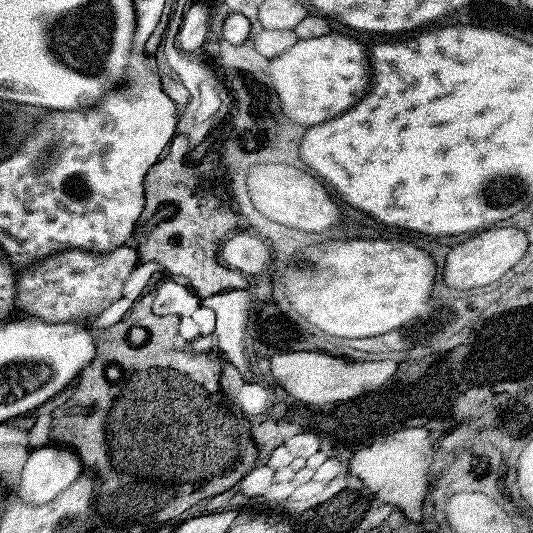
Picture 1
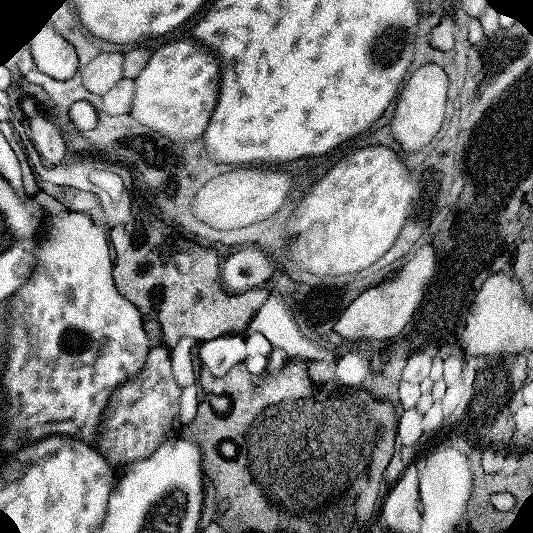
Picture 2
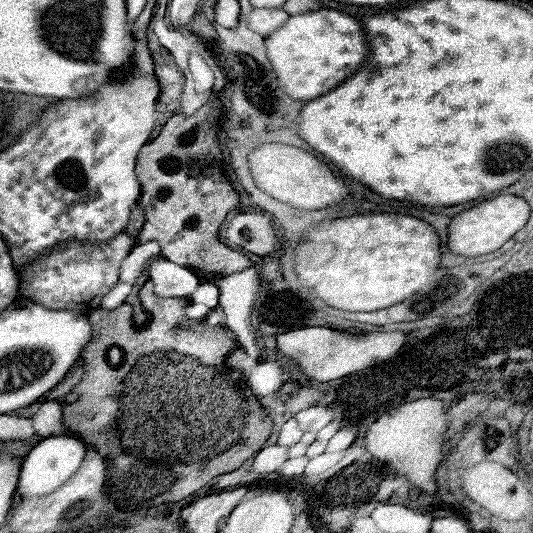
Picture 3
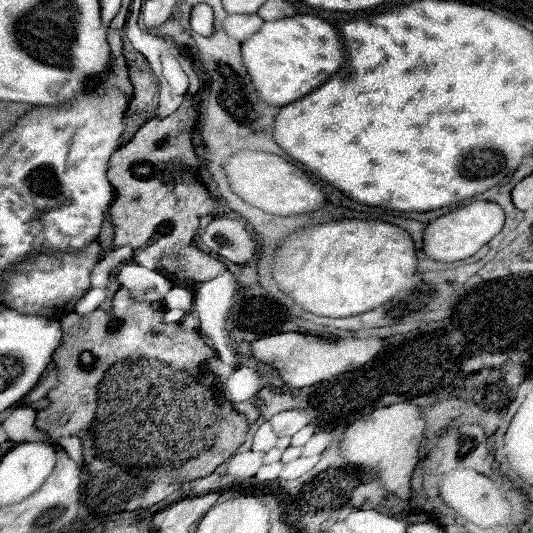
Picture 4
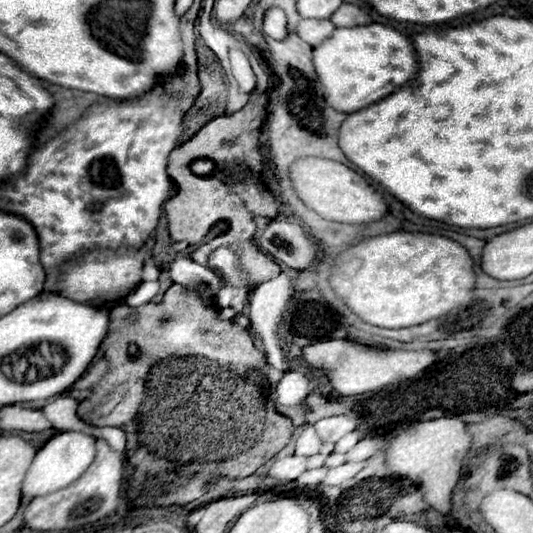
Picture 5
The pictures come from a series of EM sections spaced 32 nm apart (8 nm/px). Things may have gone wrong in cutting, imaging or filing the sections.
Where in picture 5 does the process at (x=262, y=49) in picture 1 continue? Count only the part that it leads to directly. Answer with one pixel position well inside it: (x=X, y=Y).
(x=315, y=32)

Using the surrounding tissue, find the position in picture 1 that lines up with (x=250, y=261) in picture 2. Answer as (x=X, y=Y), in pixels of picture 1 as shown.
(x=258, y=251)

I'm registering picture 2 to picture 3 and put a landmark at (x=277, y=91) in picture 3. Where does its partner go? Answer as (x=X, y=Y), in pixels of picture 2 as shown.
(x=176, y=143)

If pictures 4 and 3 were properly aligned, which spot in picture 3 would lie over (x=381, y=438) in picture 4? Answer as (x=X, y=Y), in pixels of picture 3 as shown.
(x=408, y=432)

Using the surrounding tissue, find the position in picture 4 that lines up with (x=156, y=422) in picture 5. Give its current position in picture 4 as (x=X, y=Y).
(x=113, y=427)

